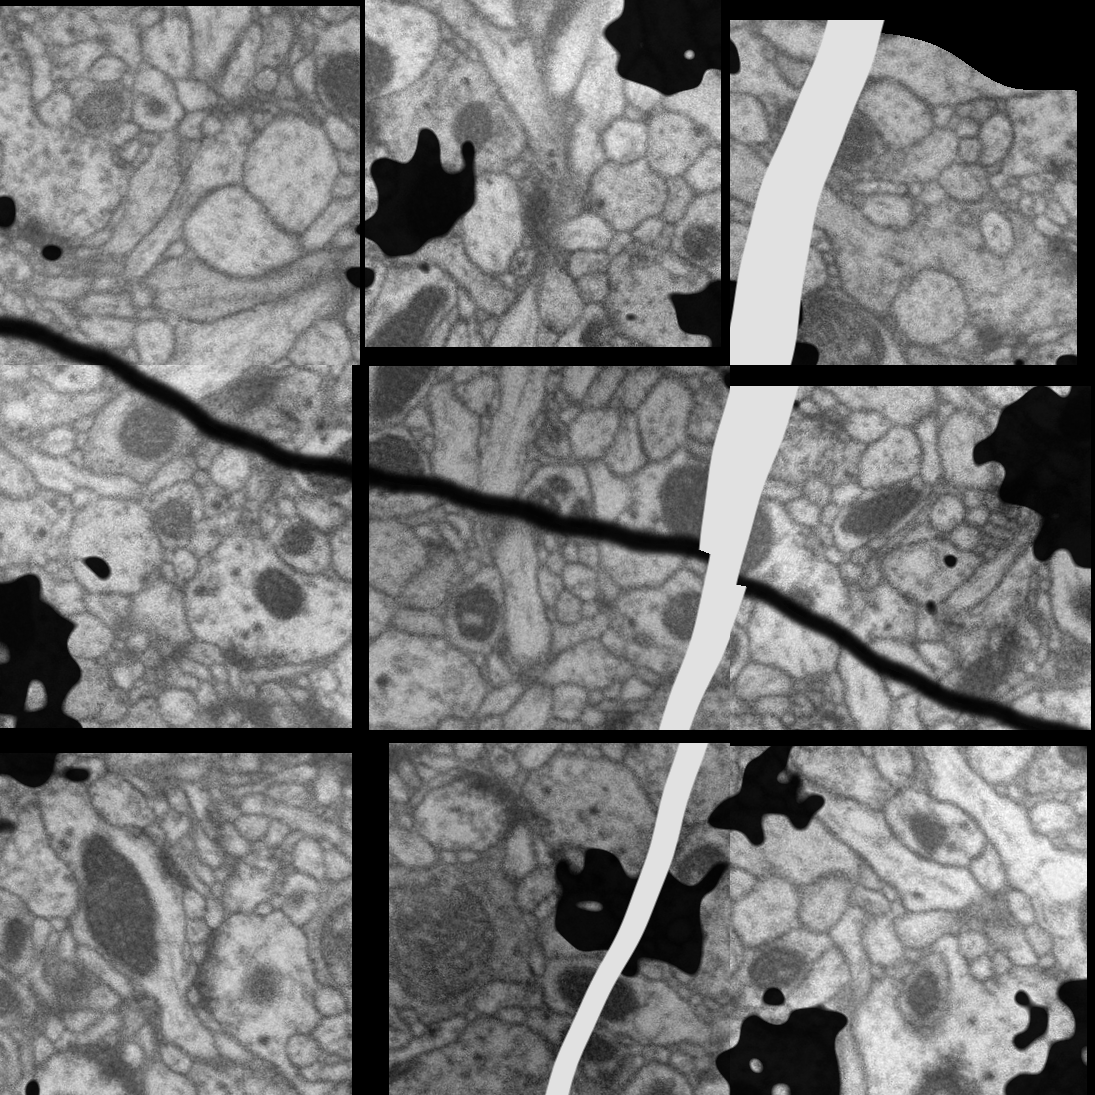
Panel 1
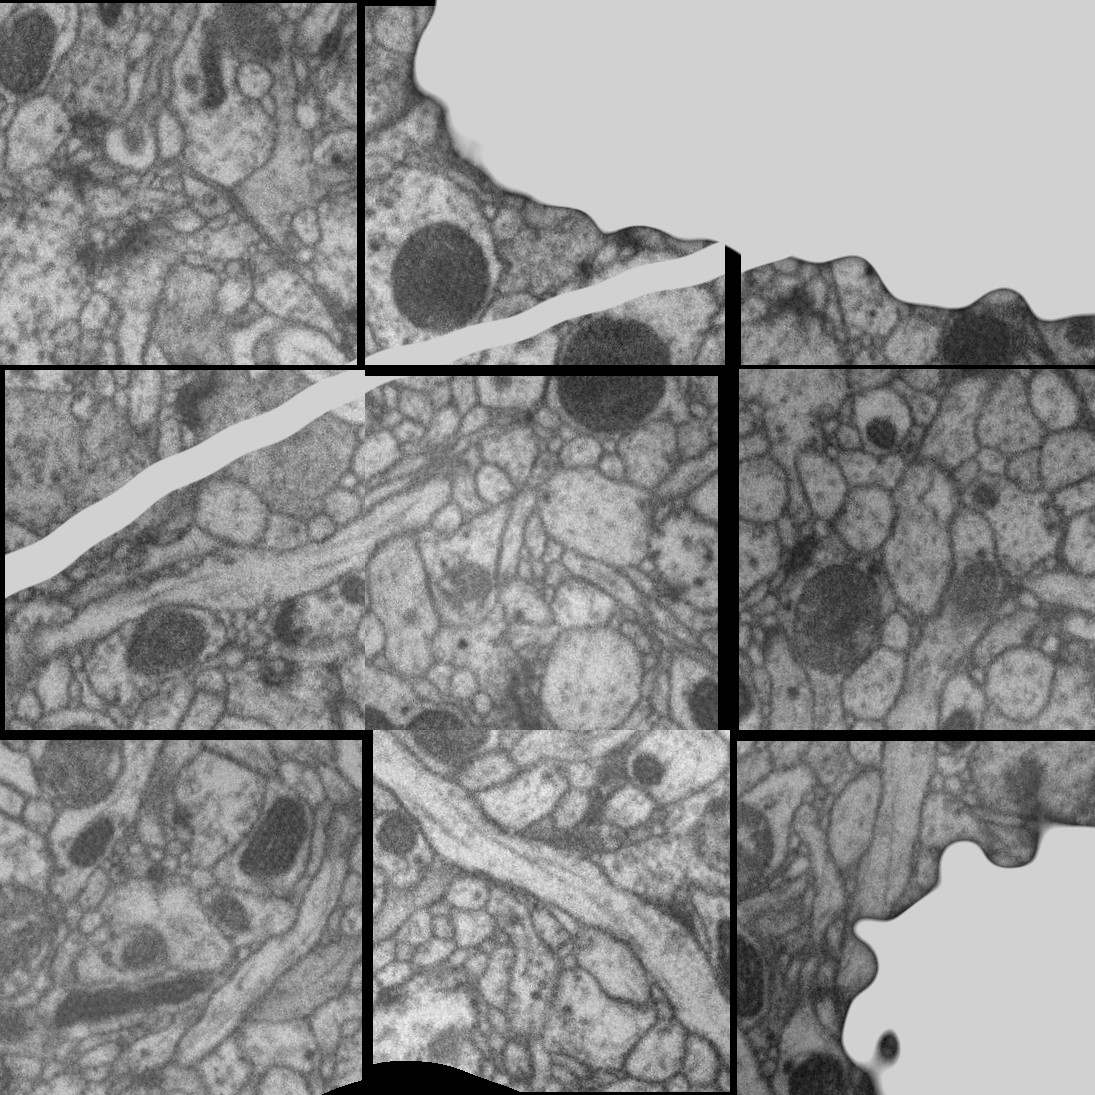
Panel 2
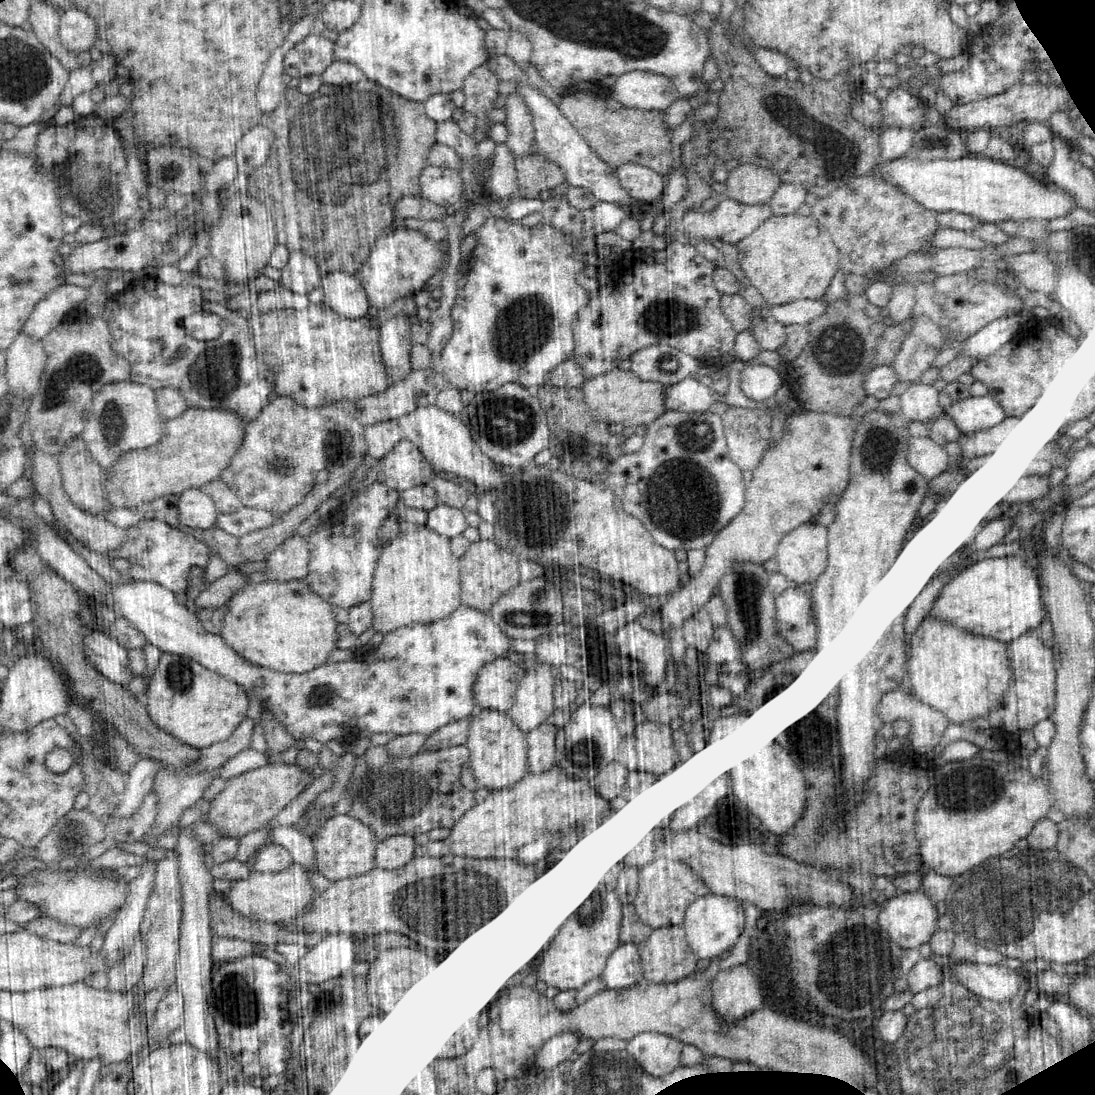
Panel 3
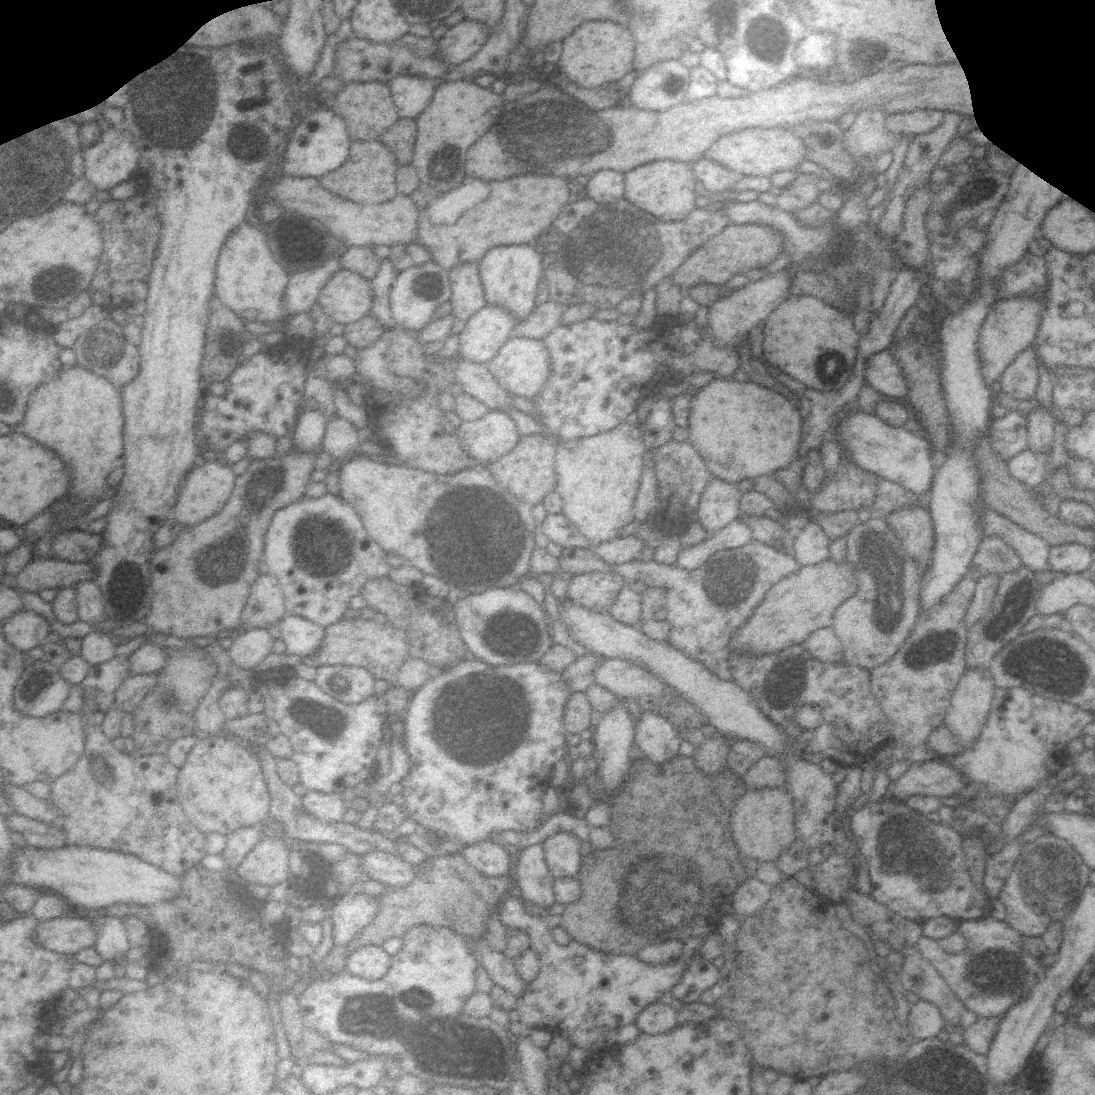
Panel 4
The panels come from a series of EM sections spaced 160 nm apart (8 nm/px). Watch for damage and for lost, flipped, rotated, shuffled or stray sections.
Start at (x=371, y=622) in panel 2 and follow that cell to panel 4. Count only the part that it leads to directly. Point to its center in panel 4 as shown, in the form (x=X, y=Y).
(x=823, y=642)

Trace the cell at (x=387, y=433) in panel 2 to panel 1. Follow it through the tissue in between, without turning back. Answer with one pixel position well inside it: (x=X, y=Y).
(x=519, y=858)

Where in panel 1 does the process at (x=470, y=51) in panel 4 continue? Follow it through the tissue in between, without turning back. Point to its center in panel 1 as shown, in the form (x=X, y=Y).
(x=894, y=211)

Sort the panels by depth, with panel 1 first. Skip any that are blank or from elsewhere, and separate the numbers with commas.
1, 3, 4, 2

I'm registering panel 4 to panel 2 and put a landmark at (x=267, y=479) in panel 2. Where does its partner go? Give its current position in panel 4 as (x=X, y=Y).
(x=718, y=822)

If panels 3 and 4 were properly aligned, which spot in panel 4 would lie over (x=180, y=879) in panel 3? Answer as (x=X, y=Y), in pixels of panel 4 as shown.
(x=830, y=166)

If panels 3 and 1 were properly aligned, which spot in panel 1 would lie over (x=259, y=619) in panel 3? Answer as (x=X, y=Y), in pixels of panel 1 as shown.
(x=804, y=659)

